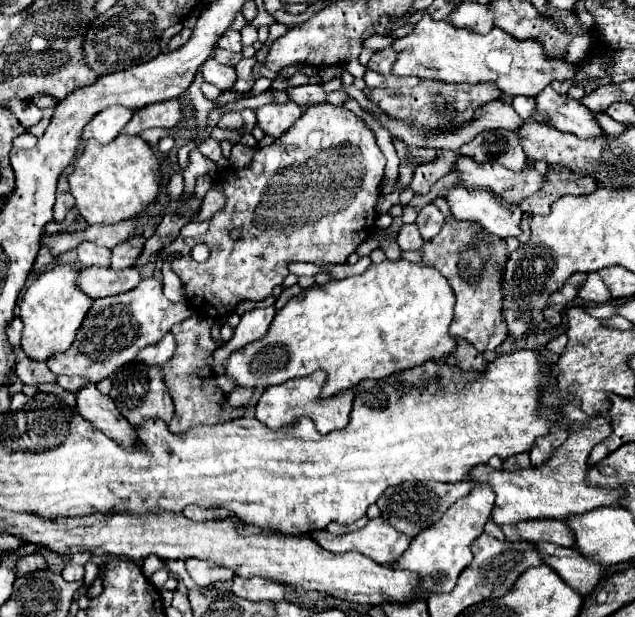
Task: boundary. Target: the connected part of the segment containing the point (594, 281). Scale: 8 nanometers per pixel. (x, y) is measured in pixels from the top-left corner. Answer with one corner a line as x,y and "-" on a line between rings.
594,272
588,274
588,280
586,280
586,284
580,288
578,296
580,296
582,300
594,302
594,304
604,304
604,302
610,302
610,300
612,300
612,296
608,294
606,284
604,284
604,282
600,280
600,276
594,274

